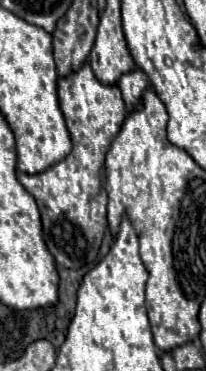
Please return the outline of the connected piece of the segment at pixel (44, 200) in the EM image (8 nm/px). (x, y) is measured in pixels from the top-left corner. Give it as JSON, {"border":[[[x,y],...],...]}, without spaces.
{"border":[[[88,63],[58,79],[58,99],[72,137],[72,151],[60,163],[42,173],[28,175],[18,171],[18,181],[38,203],[44,241],[56,263],[80,269],[84,265],[92,265],[100,251],[108,203],[102,187],[104,155],[124,123],[126,105],[120,89],[116,85],[100,83]]]}

